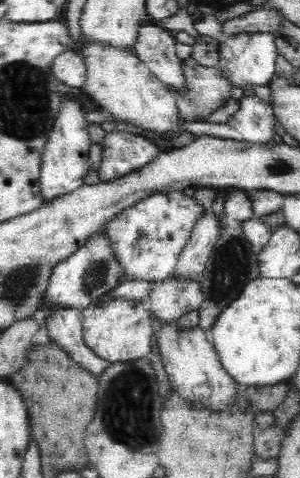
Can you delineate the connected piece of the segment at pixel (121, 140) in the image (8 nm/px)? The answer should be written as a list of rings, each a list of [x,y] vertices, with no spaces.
[[[107,131],[98,144],[101,147],[101,162],[97,169],[97,179],[101,183],[135,173],[160,154],[156,144],[133,132]]]

